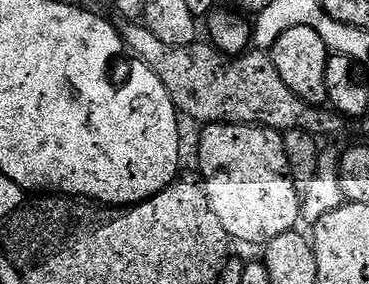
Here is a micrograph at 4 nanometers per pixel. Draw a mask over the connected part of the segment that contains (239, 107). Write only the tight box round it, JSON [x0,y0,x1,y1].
[121,24,343,140]

